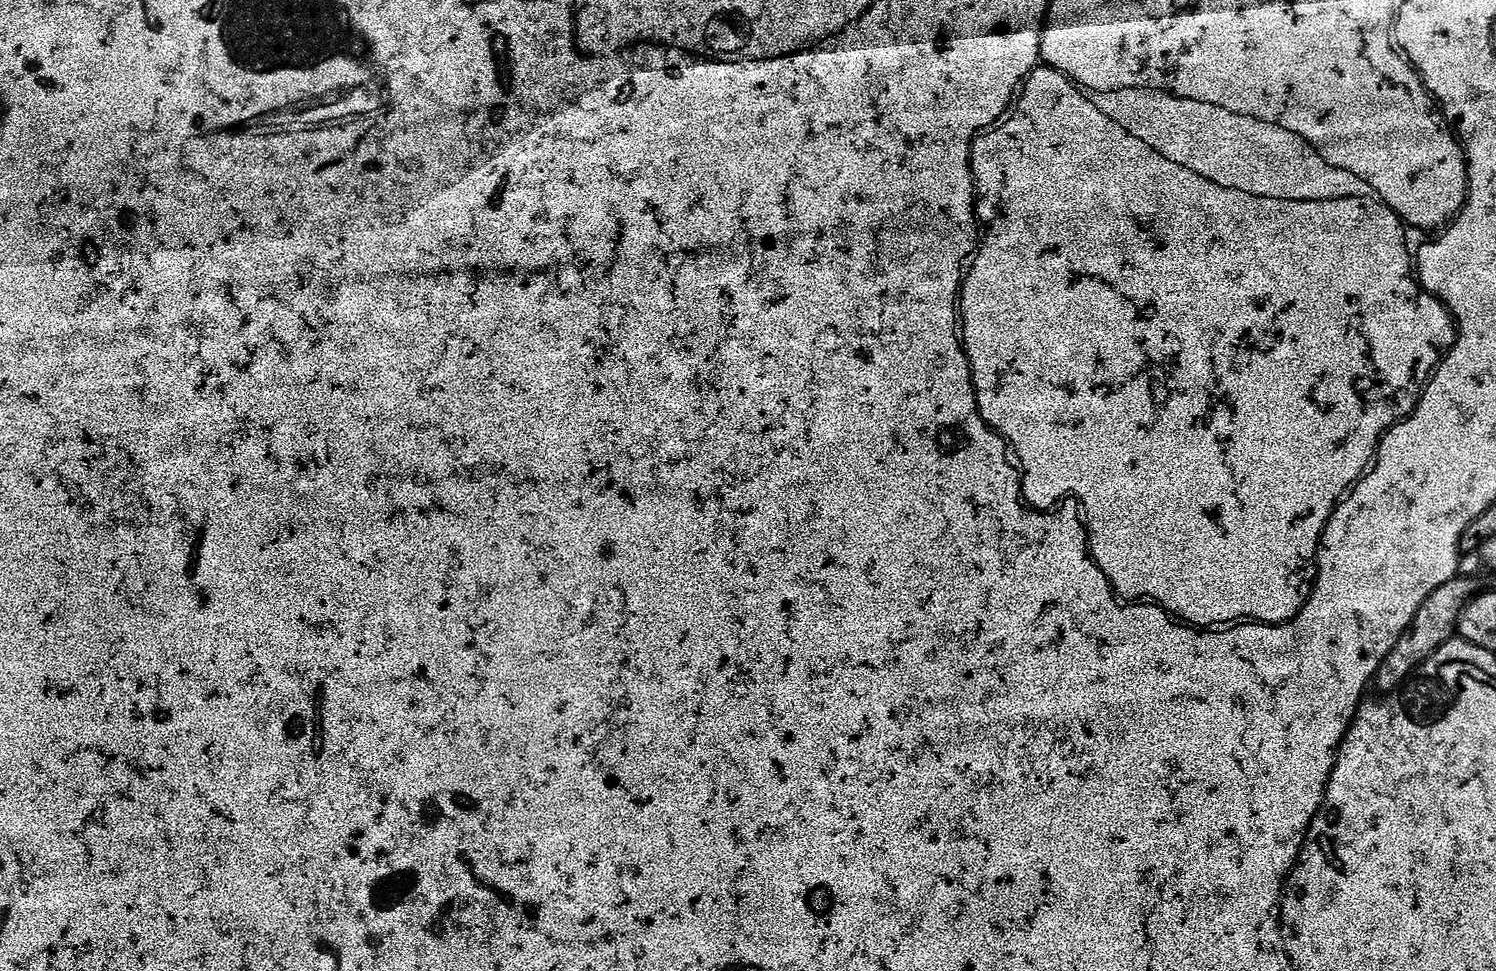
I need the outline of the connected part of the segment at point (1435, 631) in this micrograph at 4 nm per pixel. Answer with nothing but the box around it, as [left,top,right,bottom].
[1374,578,1478,694]

